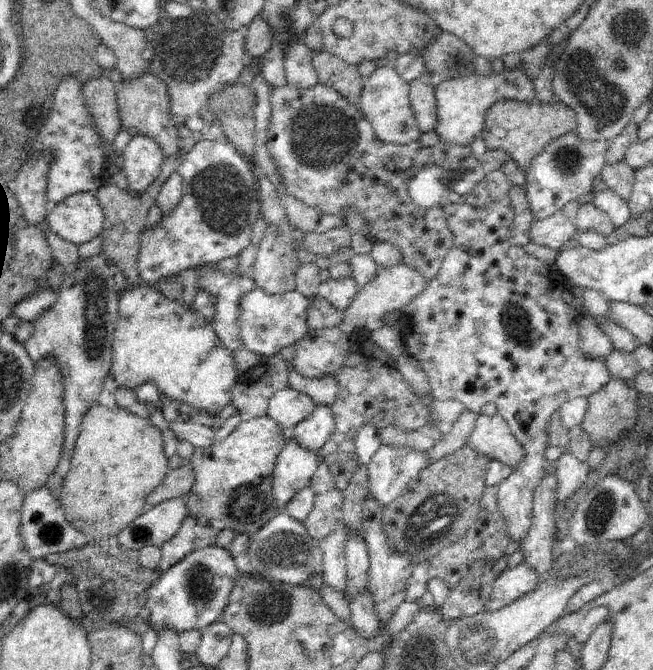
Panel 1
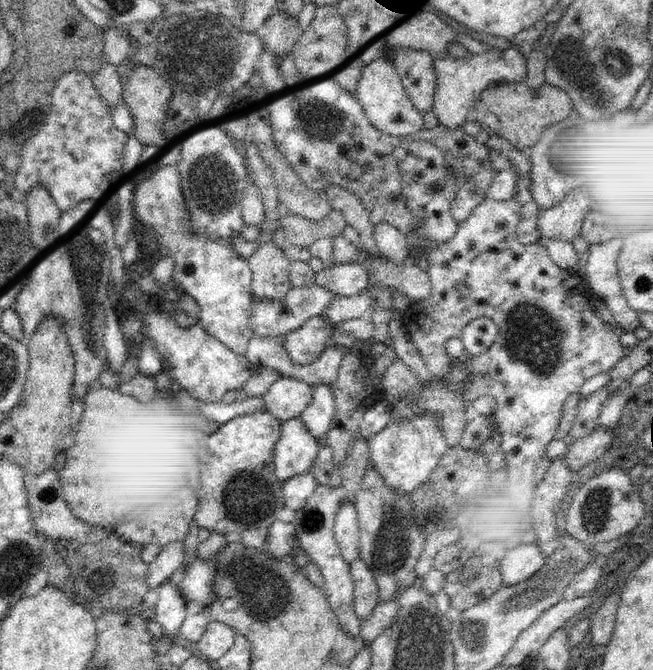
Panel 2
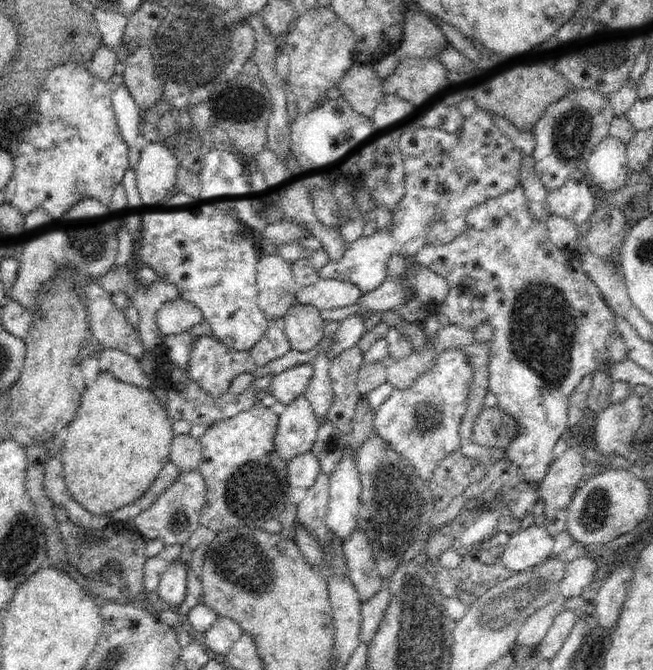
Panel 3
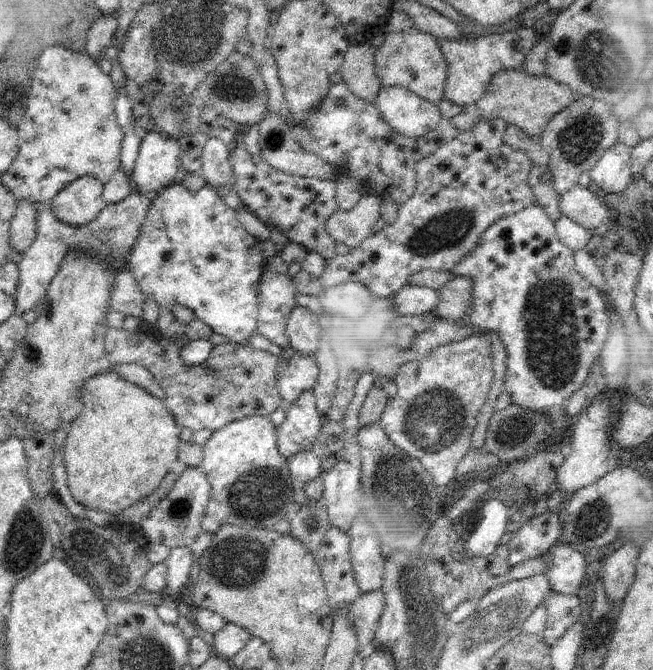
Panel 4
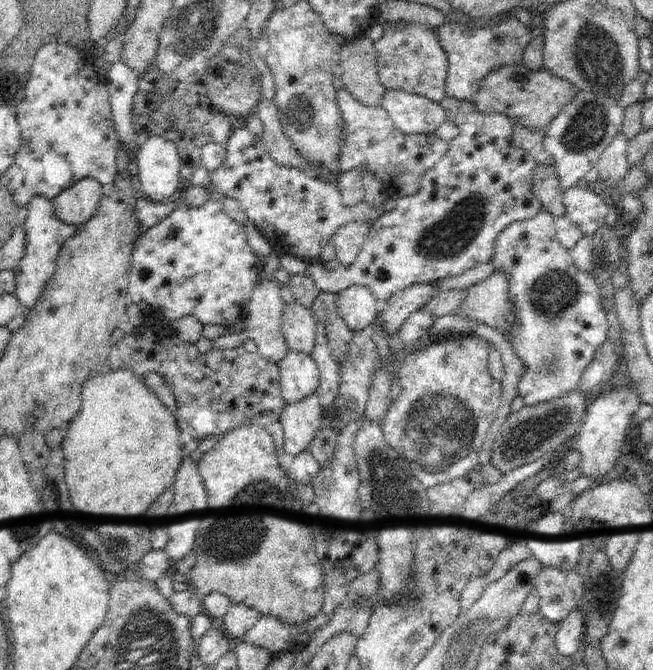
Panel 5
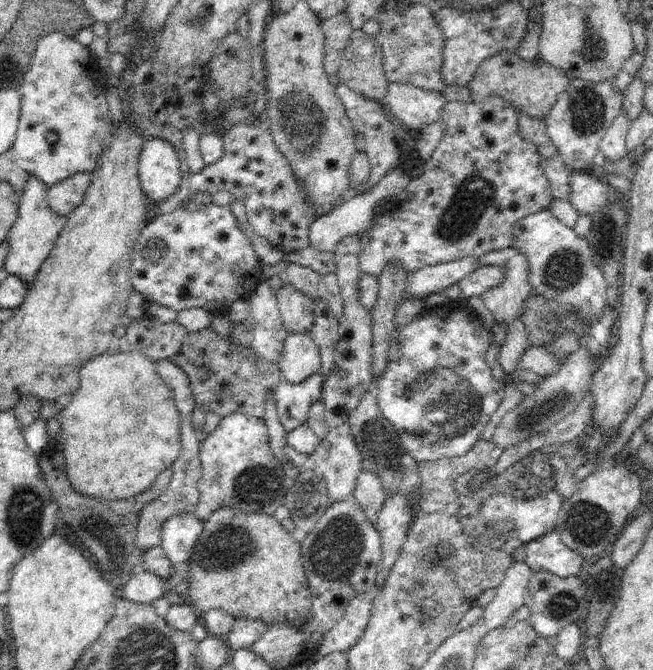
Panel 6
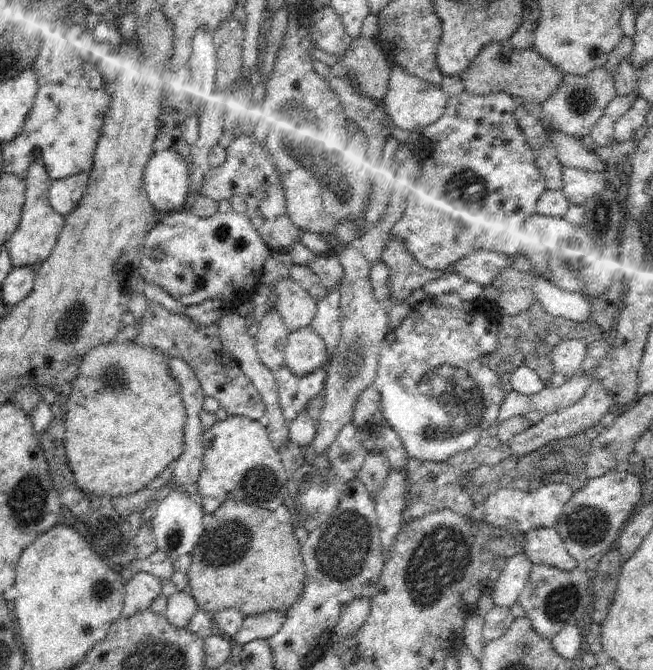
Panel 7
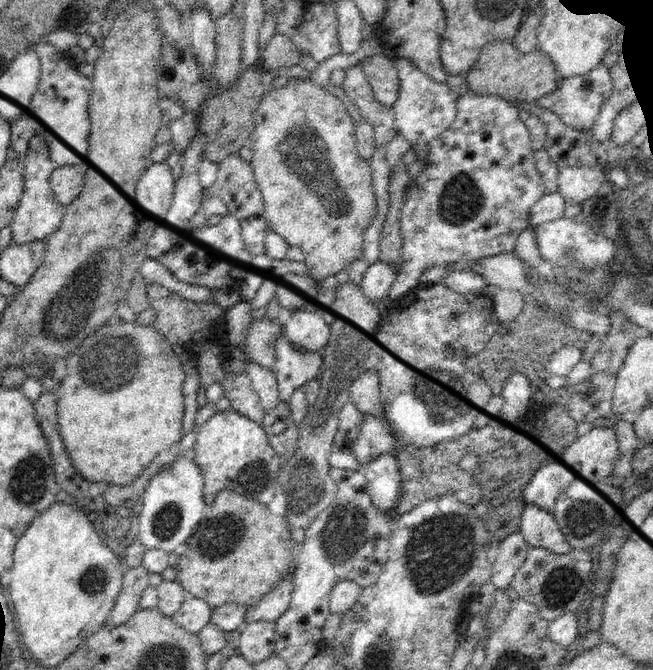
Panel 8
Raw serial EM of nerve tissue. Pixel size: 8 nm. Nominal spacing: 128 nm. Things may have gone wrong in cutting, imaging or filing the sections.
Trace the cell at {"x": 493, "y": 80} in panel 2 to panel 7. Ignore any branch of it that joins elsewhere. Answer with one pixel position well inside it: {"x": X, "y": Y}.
{"x": 470, "y": 21}

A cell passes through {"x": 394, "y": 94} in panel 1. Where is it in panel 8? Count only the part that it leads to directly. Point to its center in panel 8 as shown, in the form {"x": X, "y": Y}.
{"x": 425, "y": 111}

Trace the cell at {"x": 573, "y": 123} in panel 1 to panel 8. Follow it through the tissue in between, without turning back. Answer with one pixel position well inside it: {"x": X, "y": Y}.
{"x": 502, "y": 72}

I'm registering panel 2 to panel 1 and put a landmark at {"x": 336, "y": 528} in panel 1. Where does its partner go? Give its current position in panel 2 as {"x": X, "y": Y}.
{"x": 334, "y": 526}

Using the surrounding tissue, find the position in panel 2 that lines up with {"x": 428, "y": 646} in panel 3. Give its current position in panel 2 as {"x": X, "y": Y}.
{"x": 428, "y": 648}

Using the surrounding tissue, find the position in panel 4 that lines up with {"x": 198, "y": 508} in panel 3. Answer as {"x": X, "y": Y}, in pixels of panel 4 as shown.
{"x": 201, "y": 517}

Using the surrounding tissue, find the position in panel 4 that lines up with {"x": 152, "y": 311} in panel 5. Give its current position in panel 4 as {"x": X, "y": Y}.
{"x": 152, "y": 303}

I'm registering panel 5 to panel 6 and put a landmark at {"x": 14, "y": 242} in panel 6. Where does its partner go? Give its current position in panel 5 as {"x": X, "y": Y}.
{"x": 14, "y": 249}

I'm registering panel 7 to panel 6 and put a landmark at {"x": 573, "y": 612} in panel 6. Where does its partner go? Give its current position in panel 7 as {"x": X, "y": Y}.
{"x": 578, "y": 614}

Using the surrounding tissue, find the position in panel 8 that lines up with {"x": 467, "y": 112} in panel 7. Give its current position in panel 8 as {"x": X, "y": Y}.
{"x": 469, "y": 119}

